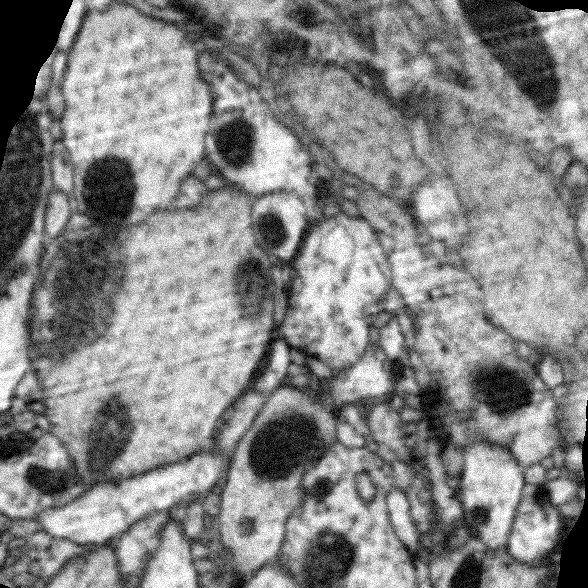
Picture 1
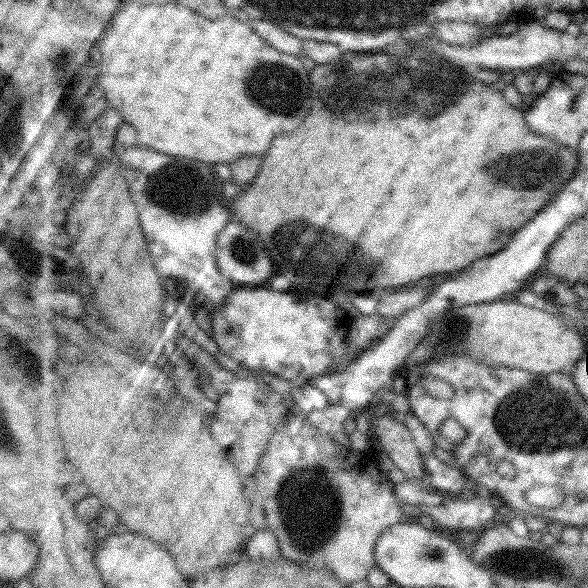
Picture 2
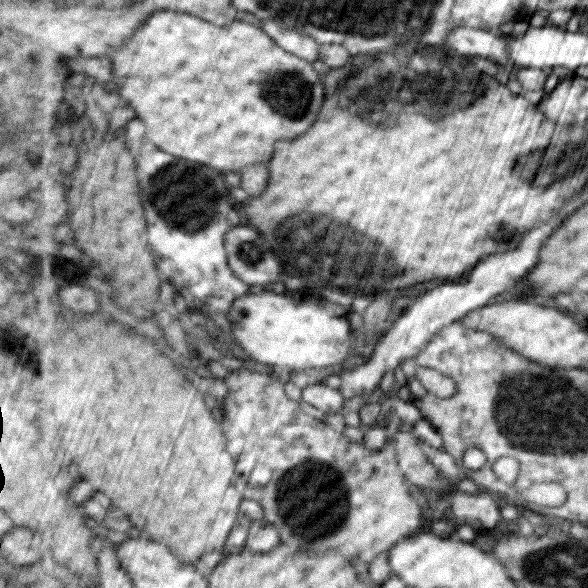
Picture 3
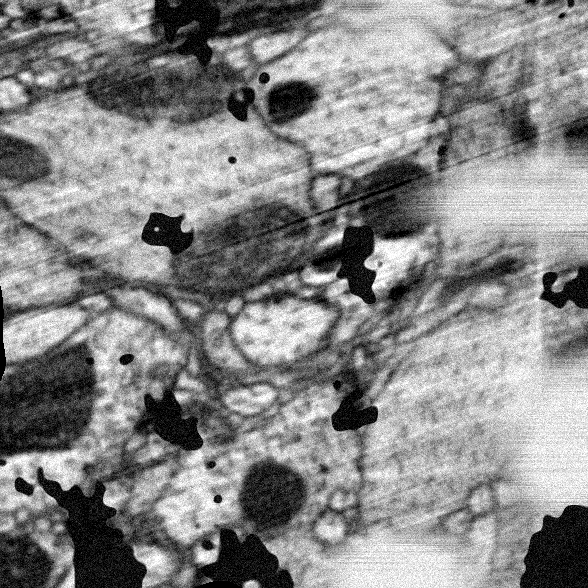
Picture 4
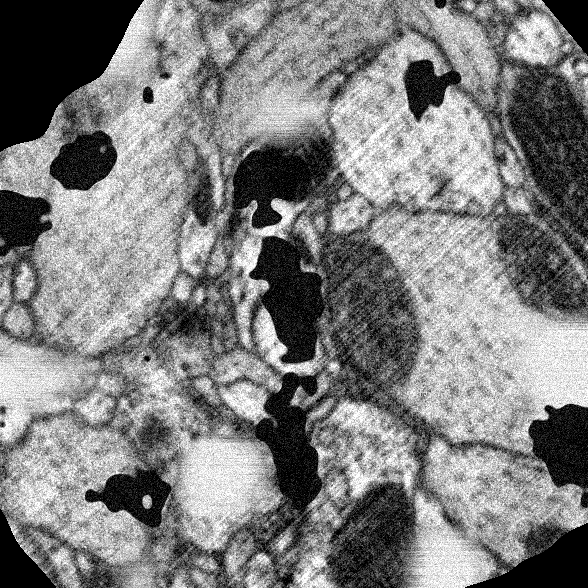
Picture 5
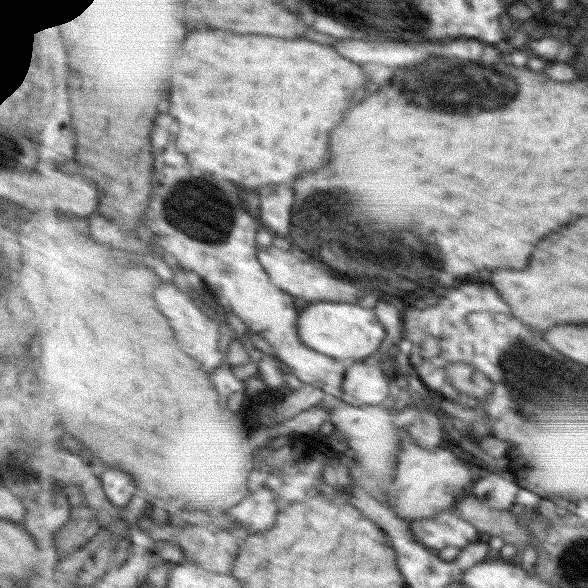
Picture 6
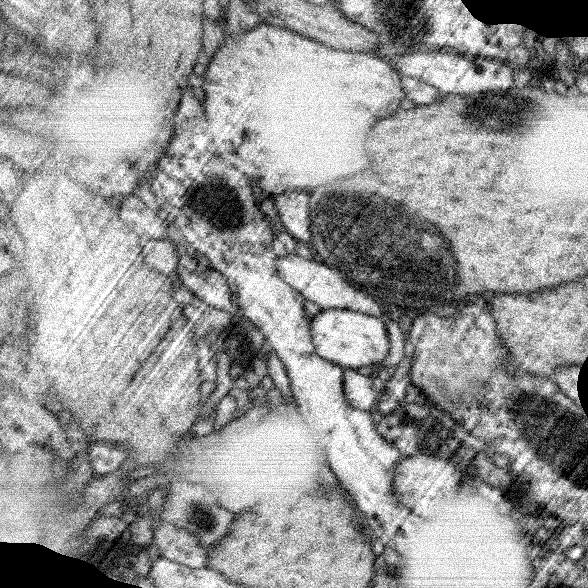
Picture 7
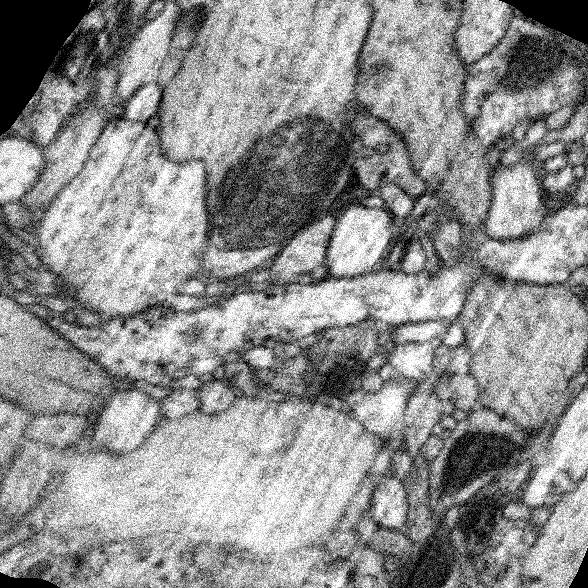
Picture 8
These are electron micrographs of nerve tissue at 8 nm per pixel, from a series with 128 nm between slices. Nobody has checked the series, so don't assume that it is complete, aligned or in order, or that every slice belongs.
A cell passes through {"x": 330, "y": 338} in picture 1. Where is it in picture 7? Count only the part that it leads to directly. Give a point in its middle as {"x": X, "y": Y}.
{"x": 351, "y": 340}

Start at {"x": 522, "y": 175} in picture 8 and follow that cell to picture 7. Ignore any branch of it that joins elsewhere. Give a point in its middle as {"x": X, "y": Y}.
{"x": 429, "y": 484}

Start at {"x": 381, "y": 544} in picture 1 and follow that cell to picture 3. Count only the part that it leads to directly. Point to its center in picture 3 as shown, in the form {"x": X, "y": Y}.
{"x": 555, "y": 422}

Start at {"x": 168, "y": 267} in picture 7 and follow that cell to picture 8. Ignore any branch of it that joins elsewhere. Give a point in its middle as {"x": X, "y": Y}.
{"x": 216, "y": 397}

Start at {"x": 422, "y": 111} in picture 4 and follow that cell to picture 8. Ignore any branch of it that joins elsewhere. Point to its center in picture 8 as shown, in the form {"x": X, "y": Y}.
{"x": 126, "y": 232}

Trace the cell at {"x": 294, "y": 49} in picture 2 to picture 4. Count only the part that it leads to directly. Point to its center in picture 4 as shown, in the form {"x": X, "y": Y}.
{"x": 264, "y": 48}

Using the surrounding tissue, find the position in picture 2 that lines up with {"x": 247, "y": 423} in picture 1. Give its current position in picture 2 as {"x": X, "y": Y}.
{"x": 431, "y": 299}

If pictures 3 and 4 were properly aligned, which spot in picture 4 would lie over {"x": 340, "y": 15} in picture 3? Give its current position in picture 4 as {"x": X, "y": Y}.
{"x": 247, "y": 15}

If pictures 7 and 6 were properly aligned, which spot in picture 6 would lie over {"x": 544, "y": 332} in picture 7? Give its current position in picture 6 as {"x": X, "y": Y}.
{"x": 547, "y": 301}

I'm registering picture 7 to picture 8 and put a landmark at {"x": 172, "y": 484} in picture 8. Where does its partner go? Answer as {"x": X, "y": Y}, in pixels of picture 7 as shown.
{"x": 76, "y": 236}

